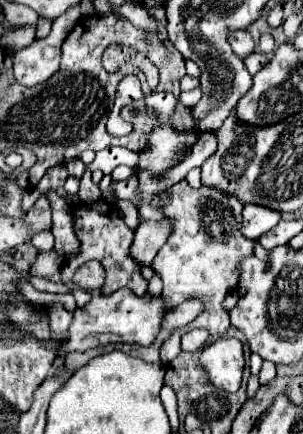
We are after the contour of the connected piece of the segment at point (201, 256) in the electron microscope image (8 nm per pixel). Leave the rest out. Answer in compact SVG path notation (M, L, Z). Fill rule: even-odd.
M186 180L174 184L170 196L170 204L166 208L156 206L152 200L152 206L162 210L170 220L172 220L172 232L168 236L168 242L160 248L158 256L152 262L152 270L162 278L162 300L168 310L174 310L178 304L190 298L202 300L202 312L192 320L188 326L174 330L162 344L160 348L160 360L164 364L172 362L181 352L181 337L184 332L194 330L194 328L204 328L212 336L220 336L228 330L228 312L222 308L224 296L238 286L238 274L236 274L236 264L240 258L246 258L252 254L254 240L248 240L240 234L240 214L244 204L238 202L234 196L222 196L214 188L200 186L198 190L190 188ZM224 310L224 312L218 312ZM208 318L208 328L206 320Z

